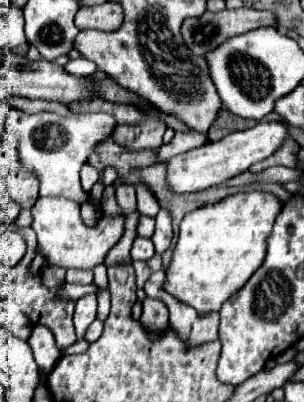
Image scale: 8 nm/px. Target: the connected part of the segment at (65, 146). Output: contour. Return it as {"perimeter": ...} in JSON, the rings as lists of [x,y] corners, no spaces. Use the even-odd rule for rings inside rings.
{"perimeter":[[[58,113],[24,115],[24,129],[18,145],[18,155],[20,163],[36,173],[40,181],[40,195],[68,197],[78,203],[88,201],[88,195],[80,185],[80,167],[90,157],[92,147],[114,131],[114,125],[116,119],[106,113],[72,117],[62,117]]]}

